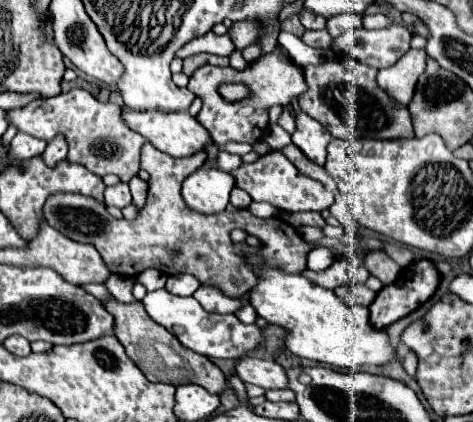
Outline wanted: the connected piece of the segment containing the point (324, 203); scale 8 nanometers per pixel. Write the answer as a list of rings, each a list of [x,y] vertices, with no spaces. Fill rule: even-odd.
[[[271,151],[263,157],[259,157],[255,163],[241,165],[235,171],[231,171],[235,187],[249,193],[253,201],[267,201],[275,205],[281,211],[323,211],[333,205],[333,193],[329,193],[319,181],[301,175],[293,165],[285,165],[285,155],[281,151]]]

